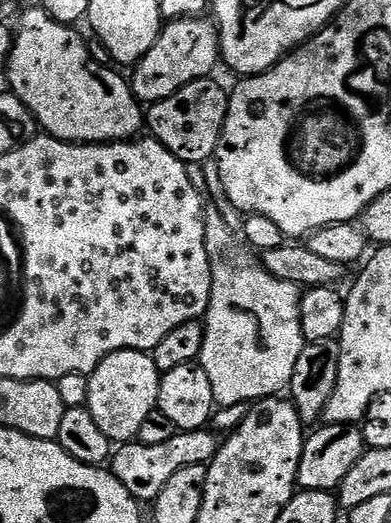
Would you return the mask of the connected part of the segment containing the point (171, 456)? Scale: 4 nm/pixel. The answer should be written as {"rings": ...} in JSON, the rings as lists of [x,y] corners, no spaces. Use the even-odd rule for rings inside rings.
{"rings":[[[210,430],[196,432],[175,431],[168,442],[159,442],[157,446],[148,446],[137,442],[126,442],[122,448],[113,453],[112,471],[115,478],[128,490],[128,494],[139,502],[153,502],[158,499],[160,490],[168,486],[168,478],[176,474],[176,470],[184,470],[184,466],[209,465],[220,447],[219,437],[214,437]]]}

